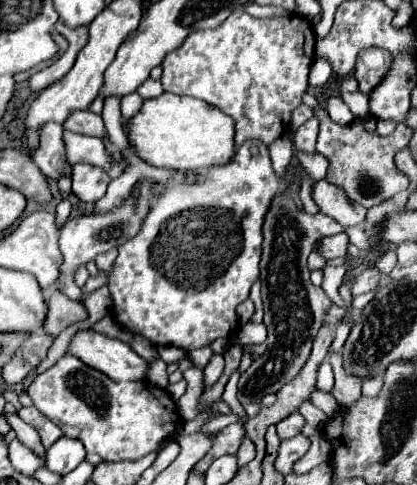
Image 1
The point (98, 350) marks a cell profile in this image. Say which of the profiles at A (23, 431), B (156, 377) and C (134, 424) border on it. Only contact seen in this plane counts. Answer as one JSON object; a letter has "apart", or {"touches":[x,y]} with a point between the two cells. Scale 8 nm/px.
{"A":"apart","B":{"touches":[147,371]},"C":{"touches":[102,372]}}

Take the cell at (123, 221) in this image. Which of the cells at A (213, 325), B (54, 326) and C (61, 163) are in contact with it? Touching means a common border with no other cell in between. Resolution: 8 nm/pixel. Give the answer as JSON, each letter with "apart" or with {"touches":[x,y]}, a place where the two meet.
{"A":{"touches":[141,223]},"B":{"touches":[65,294]},"C":"apart"}

